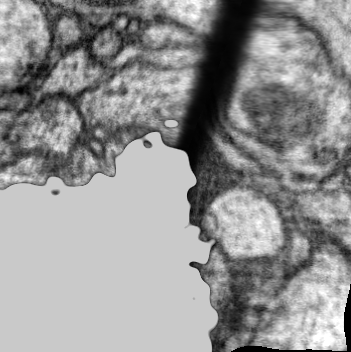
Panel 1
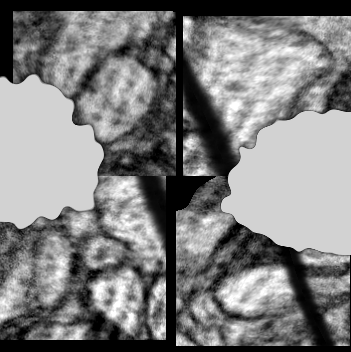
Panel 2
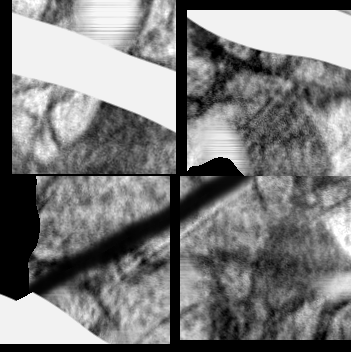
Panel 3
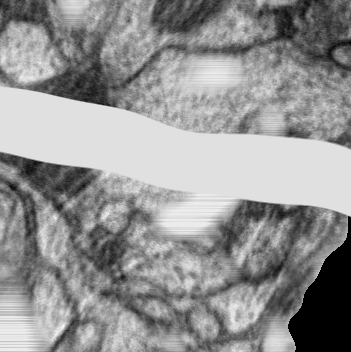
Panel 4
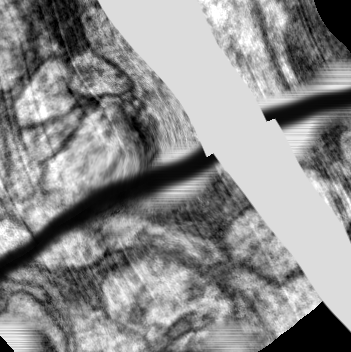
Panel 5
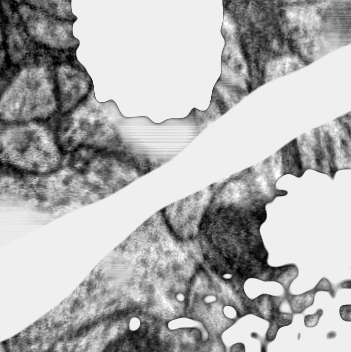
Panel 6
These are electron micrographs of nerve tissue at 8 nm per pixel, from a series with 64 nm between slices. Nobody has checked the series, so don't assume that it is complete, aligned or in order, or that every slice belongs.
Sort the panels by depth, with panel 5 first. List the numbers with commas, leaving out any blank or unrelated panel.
5, 6, 2, 3, 4, 1

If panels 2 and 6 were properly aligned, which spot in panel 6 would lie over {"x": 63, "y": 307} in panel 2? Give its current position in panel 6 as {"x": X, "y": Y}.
{"x": 21, "y": 41}

